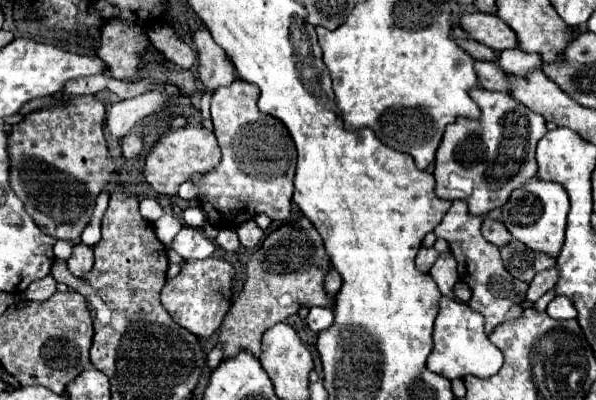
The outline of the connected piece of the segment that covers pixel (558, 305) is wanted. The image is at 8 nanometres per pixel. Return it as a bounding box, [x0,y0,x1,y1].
[547,296,577,320]

